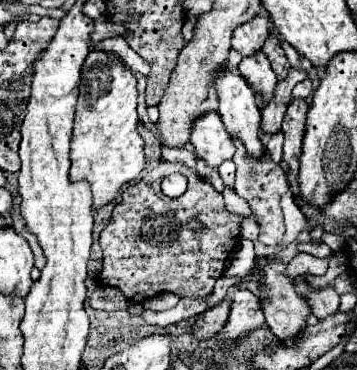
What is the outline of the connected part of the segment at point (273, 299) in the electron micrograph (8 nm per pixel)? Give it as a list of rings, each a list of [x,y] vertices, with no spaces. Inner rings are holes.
[[[259,258],[259,270],[265,274],[263,282],[261,282],[261,288],[263,288],[263,294],[267,296],[267,302],[263,304],[267,326],[271,328],[271,332],[279,340],[289,342],[291,338],[295,338],[305,328],[305,318],[311,314],[311,310],[309,310],[309,304],[301,296],[295,294],[293,280],[289,276],[285,276],[285,268],[287,268],[287,264],[283,264],[279,260]]]

